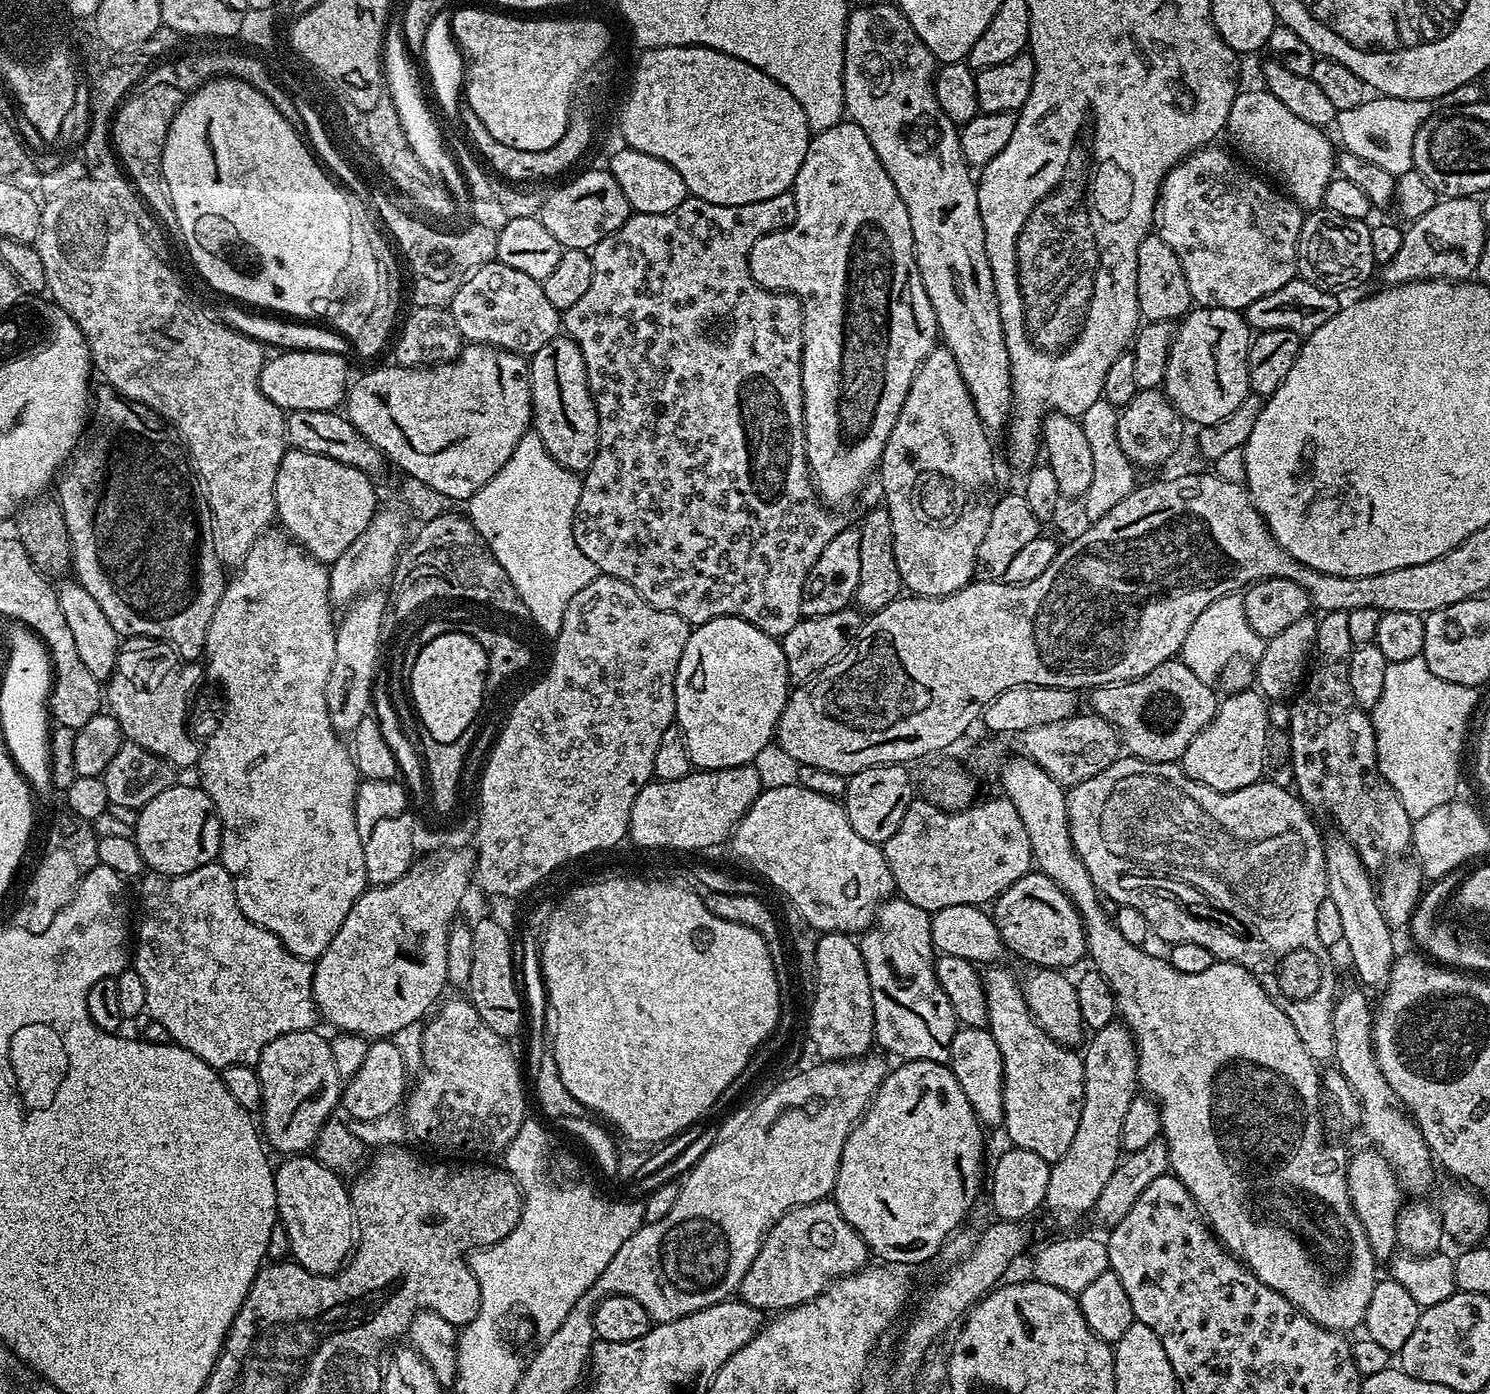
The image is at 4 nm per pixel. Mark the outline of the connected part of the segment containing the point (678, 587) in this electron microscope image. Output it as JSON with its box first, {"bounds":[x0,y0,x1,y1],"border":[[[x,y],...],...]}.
{"bounds":[562,191,842,638],"border":[[[791,191],[774,194],[774,198],[762,198],[762,202],[750,202],[746,206],[718,206],[714,202],[706,202],[702,198],[689,195],[688,199],[682,201],[674,210],[670,210],[666,214],[637,212],[629,215],[628,221],[621,228],[614,230],[614,234],[602,238],[602,242],[598,242],[590,249],[592,265],[594,266],[594,274],[590,278],[590,287],[586,290],[586,294],[582,294],[581,300],[574,302],[574,306],[563,309],[562,312],[563,331],[571,340],[575,340],[576,345],[582,350],[582,358],[586,362],[588,389],[596,407],[598,426],[600,427],[598,450],[594,454],[594,462],[582,476],[580,497],[572,523],[574,526],[574,542],[578,542],[578,550],[582,550],[582,554],[586,554],[586,558],[590,558],[590,562],[594,562],[597,573],[625,580],[627,584],[634,586],[634,590],[638,590],[638,594],[642,594],[642,598],[646,598],[646,602],[650,602],[650,606],[678,614],[690,626],[699,626],[710,622],[714,616],[737,616],[754,626],[758,626],[758,630],[762,630],[771,636],[782,638],[786,634],[790,634],[790,630],[794,630],[794,626],[802,618],[800,615],[802,586],[806,582],[808,571],[812,569],[814,562],[818,562],[822,550],[826,550],[826,542],[830,542],[830,538],[834,538],[834,534],[838,534],[842,527],[842,521],[832,513],[835,511],[829,510],[822,503],[808,470],[806,446],[804,445],[804,395],[800,389],[800,351],[804,345],[804,315],[800,313],[800,299],[786,292],[772,292],[769,288],[758,286],[758,282],[752,280],[752,275],[748,269],[748,255],[754,246],[754,242],[758,242],[758,238],[762,238],[767,232],[778,232],[781,228],[789,228],[795,217],[796,203]]]}

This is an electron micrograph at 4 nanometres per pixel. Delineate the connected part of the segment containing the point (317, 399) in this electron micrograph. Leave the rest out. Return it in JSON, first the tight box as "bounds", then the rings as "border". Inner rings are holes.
{"bounds":[260,350,350,412],"border":[[[284,350],[273,358],[265,359],[260,372],[260,389],[274,406],[288,412],[298,410],[326,410],[331,412],[341,407],[350,383],[348,364],[343,355],[334,352],[313,350]]]}

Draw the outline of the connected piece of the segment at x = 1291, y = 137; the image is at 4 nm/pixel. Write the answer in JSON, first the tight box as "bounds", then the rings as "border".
{"bounds":[1227,90,1337,210],"border":[[[1266,90],[1259,91],[1237,91],[1230,106],[1227,135],[1232,135],[1233,142],[1240,147],[1239,155],[1249,156],[1253,160],[1251,163],[1265,177],[1275,181],[1287,195],[1292,197],[1295,204],[1305,210],[1321,207],[1326,186],[1330,186],[1332,177],[1337,175],[1337,145],[1334,140],[1332,145],[1331,138],[1327,136],[1329,133],[1325,129],[1304,122],[1302,118],[1298,118],[1298,114],[1286,110],[1286,106],[1282,106],[1282,102],[1274,98],[1274,94]]]}

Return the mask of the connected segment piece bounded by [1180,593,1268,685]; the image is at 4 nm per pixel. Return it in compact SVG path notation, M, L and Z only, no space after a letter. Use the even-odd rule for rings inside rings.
M1232 593L1216 599L1206 610L1202 610L1202 614L1191 626L1190 633L1183 640L1180 659L1190 667L1196 678L1213 685L1228 662L1236 658L1253 662L1260 660L1267 643L1247 622L1243 597Z

